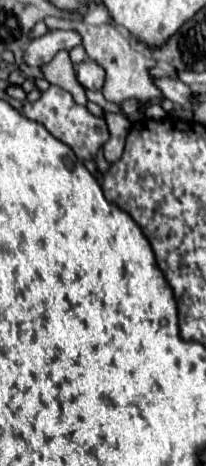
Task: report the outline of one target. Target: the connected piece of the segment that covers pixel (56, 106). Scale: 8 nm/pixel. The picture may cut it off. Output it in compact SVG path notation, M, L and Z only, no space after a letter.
M50 86L46 92L42 92L42 96L36 102L24 102L22 114L34 122L40 122L52 136L68 144L80 160L94 160L98 150L108 140L108 128L104 118L90 114L86 106L78 106L72 94L62 90L60 86Z

